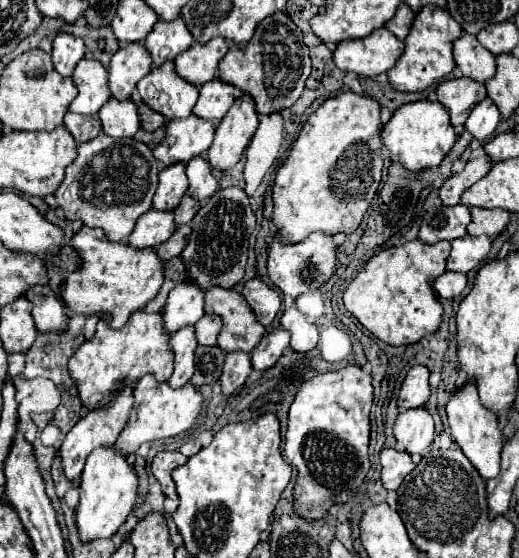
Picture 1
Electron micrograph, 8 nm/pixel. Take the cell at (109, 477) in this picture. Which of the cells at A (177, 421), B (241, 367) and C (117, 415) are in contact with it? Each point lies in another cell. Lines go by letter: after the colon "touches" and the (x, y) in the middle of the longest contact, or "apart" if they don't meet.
A: touches (118, 452)
B: apart
C: touches (88, 456)

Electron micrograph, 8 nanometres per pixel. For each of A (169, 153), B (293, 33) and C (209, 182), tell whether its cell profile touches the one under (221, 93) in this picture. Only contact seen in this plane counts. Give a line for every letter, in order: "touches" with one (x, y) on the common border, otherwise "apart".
A: touches (202, 118)
B: touches (229, 84)
C: apart

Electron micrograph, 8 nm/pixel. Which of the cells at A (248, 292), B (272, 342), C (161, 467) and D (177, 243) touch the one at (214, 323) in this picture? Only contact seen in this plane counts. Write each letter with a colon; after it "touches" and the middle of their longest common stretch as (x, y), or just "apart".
A: apart
B: apart
C: apart
D: apart

